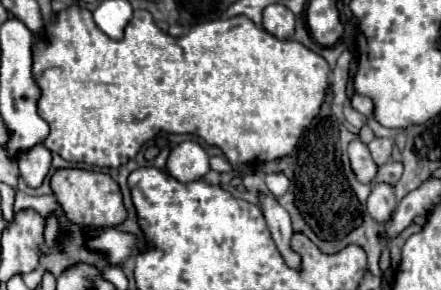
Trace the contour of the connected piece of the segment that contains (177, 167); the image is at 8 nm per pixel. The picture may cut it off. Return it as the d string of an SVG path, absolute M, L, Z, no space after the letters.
M186 140L178 144L166 162L166 170L178 180L178 182L194 182L206 176L208 172L208 154L206 150L194 142Z

